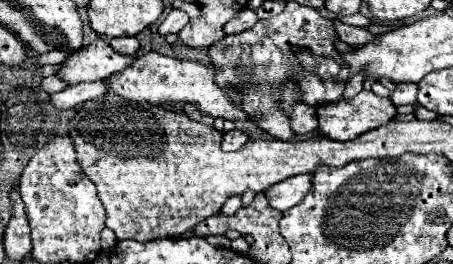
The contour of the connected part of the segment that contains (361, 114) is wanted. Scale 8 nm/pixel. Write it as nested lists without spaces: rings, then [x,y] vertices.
[[[361,91],[359,95],[355,95],[351,99],[339,99],[339,101],[317,107],[317,121],[319,121],[317,131],[333,141],[349,141],[349,139],[359,137],[365,131],[385,125],[395,115],[397,113],[395,113],[395,105],[391,105],[391,99],[379,97],[373,91]]]

